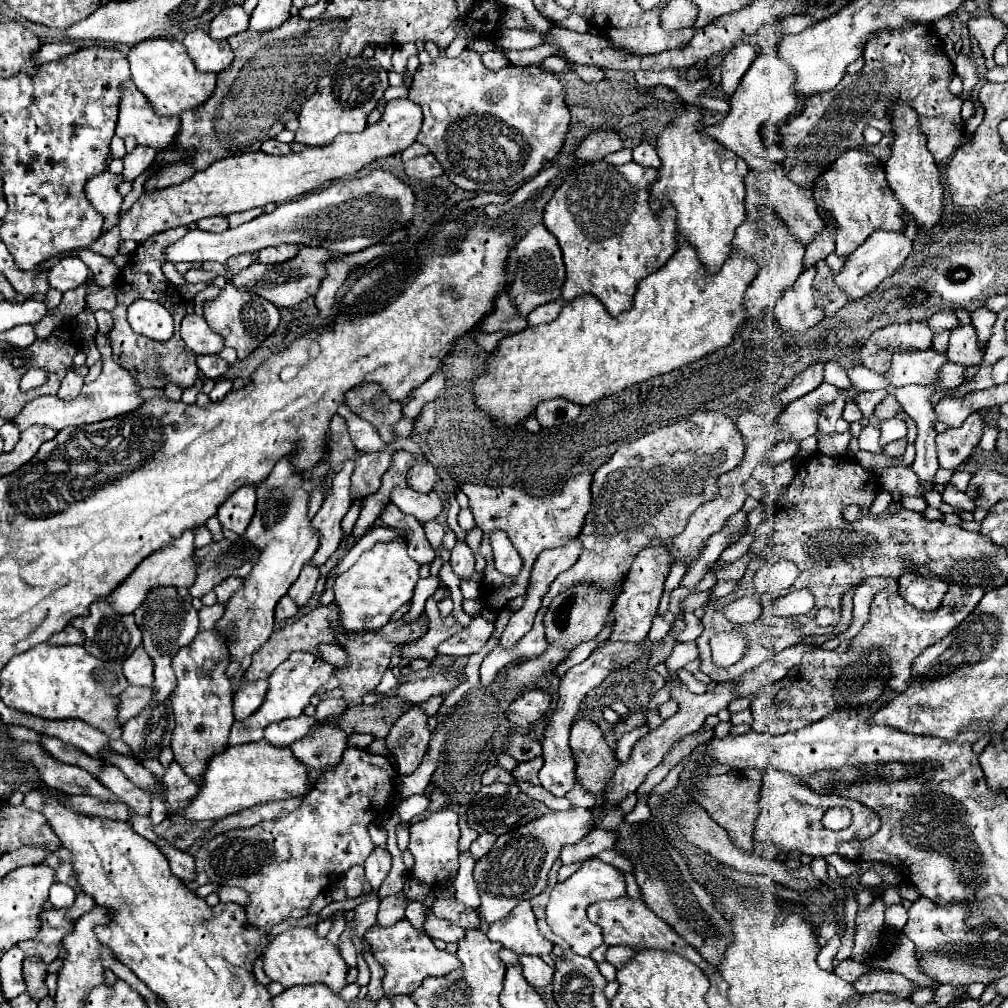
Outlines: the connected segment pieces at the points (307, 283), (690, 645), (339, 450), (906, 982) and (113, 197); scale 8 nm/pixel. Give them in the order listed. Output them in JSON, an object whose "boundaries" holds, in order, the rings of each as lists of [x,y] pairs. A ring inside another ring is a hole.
{"boundaries":[[[[301,246],[297,256],[287,260],[287,262],[281,262],[281,264],[261,264],[261,262],[255,262],[251,264],[249,268],[241,270],[233,282],[237,286],[243,286],[243,288],[249,288],[251,292],[257,292],[259,296],[267,298],[269,302],[273,302],[275,306],[295,306],[299,302],[303,302],[305,298],[309,296],[315,296],[321,288],[321,282],[323,282],[323,276],[327,276],[327,270],[325,270],[325,264],[329,260],[333,260],[335,256],[329,252],[329,250],[323,250],[323,248],[311,248],[311,246]]],[[[693,640],[691,642],[677,642],[673,646],[673,652],[667,658],[665,666],[667,666],[671,675],[675,675],[679,668],[683,668],[687,662],[695,660],[697,656],[699,656],[699,652],[697,652],[697,644]]],[[[339,414],[334,415],[332,418],[329,431],[331,439],[329,444],[331,450],[329,457],[331,474],[329,474],[329,478],[331,478],[335,472],[339,472],[339,466],[343,466],[343,462],[345,462],[347,458],[351,458],[357,450],[355,450],[355,446],[353,446],[351,442],[344,418]]],[[[881,968],[867,972],[853,986],[861,994],[863,992],[869,994],[869,992],[879,990],[879,992],[889,992],[889,994],[899,994],[899,996],[905,996],[905,998],[909,998],[913,994],[913,990],[915,990],[915,984],[909,978],[905,978],[905,976],[897,974],[897,972],[885,972]]],[[[105,170],[99,176],[91,176],[91,180],[87,180],[87,184],[85,184],[89,202],[105,218],[103,230],[109,230],[119,220],[119,208],[121,208],[121,200],[123,200],[123,196],[117,192],[119,182],[123,182],[121,174],[113,174],[113,172]]]]}

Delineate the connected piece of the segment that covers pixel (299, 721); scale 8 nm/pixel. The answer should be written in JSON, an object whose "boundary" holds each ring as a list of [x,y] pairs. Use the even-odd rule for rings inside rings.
{"boundary":[[[301,714],[297,718],[289,718],[289,720],[283,720],[283,722],[269,724],[265,728],[265,740],[273,746],[289,746],[295,740],[305,738],[315,722],[317,720],[313,716]]]}

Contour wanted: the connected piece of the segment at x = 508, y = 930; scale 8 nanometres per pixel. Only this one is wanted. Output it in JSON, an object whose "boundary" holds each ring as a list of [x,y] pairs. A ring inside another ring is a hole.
{"boundary":[[[521,900],[505,920],[489,926],[487,936],[515,954],[551,954],[553,944],[539,932],[529,900]]]}

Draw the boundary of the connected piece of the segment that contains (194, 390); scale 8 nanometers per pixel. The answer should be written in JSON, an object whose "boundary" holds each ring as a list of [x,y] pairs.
{"boundary":[[[199,372],[199,378],[197,378],[197,382],[195,382],[191,388],[187,388],[187,390],[183,392],[181,400],[183,400],[185,404],[195,404],[195,396],[199,394],[199,390],[201,390],[201,384],[203,384],[203,374]]]}

